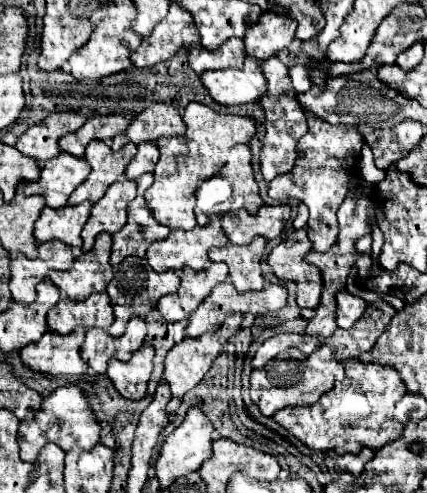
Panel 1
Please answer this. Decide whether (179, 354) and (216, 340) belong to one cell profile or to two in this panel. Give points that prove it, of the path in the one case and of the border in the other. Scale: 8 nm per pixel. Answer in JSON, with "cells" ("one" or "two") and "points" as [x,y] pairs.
{"cells":"one","points":[[189,348]]}

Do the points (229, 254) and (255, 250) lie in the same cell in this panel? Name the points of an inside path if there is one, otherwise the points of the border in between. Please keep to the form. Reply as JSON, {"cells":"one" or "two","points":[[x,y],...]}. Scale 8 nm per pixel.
{"cells":"one","points":[[242,251]]}

